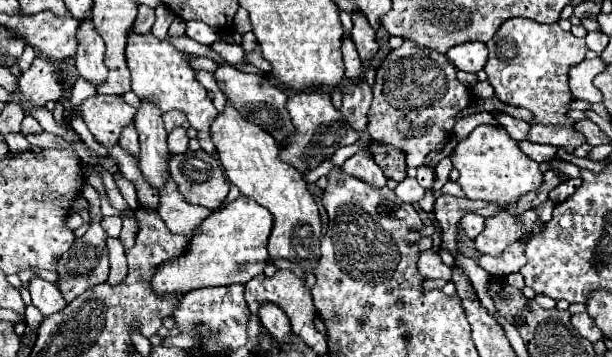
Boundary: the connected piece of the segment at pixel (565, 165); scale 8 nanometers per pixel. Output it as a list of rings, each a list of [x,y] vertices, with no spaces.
[[[551,160],[549,166],[551,166],[553,170],[556,170],[557,173],[566,180],[580,177],[581,168],[572,163]]]

